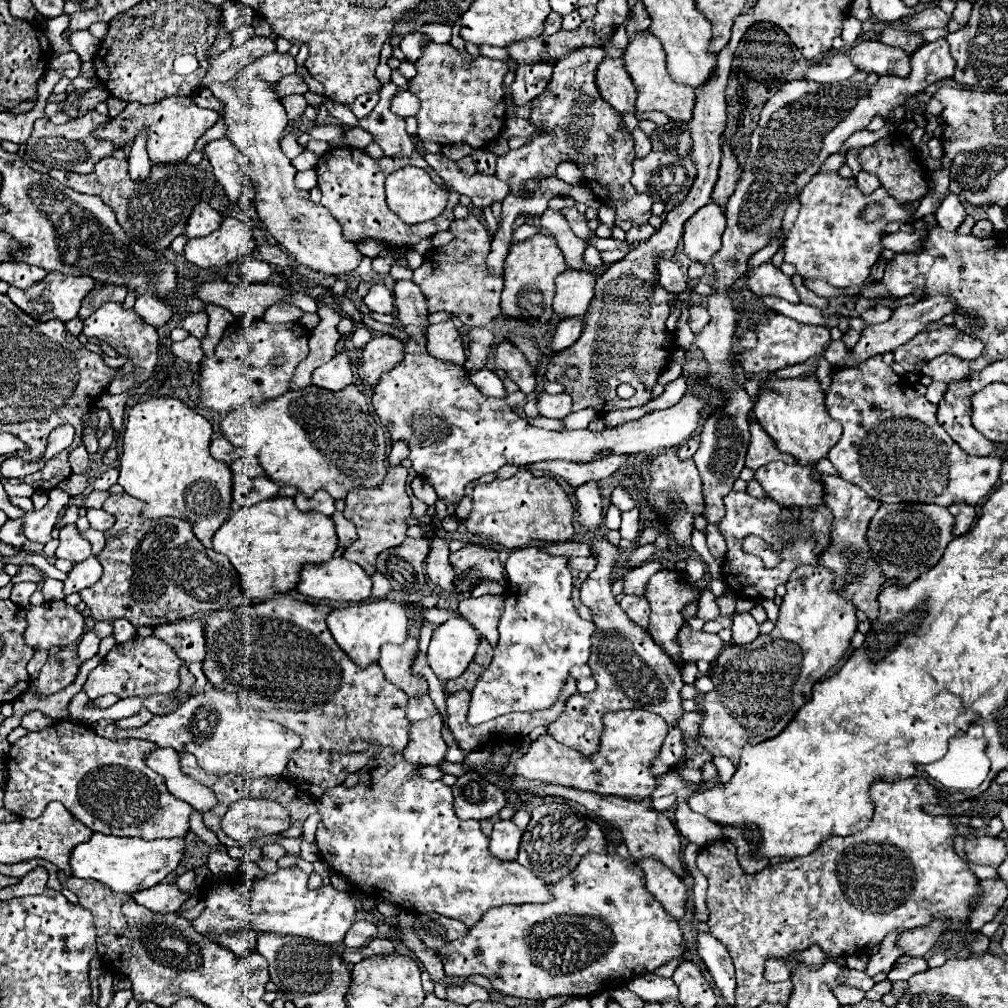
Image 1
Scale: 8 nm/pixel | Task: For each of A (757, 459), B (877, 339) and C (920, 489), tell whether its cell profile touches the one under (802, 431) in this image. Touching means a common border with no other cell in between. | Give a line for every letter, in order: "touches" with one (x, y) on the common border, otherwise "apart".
A: touches (775, 442)
B: apart
C: touches (832, 419)

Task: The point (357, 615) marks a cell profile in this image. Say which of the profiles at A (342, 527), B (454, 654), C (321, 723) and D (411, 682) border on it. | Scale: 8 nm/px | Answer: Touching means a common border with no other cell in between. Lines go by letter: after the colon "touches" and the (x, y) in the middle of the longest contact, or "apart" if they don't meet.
A: apart
B: apart
C: touches (341, 647)
D: touches (392, 643)

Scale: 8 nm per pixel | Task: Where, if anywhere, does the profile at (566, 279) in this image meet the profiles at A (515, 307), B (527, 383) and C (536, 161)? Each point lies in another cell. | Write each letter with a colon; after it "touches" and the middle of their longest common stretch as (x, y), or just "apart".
A: touches (554, 289)
B: apart
C: apart

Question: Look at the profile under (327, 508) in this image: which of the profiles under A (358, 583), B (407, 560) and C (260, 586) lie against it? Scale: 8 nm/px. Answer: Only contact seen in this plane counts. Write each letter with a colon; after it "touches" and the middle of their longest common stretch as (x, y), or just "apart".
A: apart
B: apart
C: touches (309, 510)

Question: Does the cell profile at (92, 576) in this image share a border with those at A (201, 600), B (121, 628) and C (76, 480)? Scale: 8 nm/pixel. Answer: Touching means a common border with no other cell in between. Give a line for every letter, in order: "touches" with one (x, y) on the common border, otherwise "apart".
A: touches (98, 578)
B: apart
C: apart

